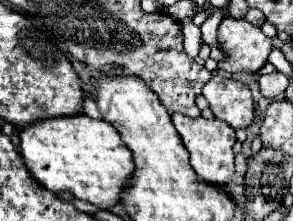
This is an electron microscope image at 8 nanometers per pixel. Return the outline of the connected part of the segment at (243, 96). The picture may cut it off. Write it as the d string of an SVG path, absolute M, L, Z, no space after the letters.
M213 75L203 87L203 95L217 119L225 121L233 129L247 129L251 125L253 97L245 83Z

